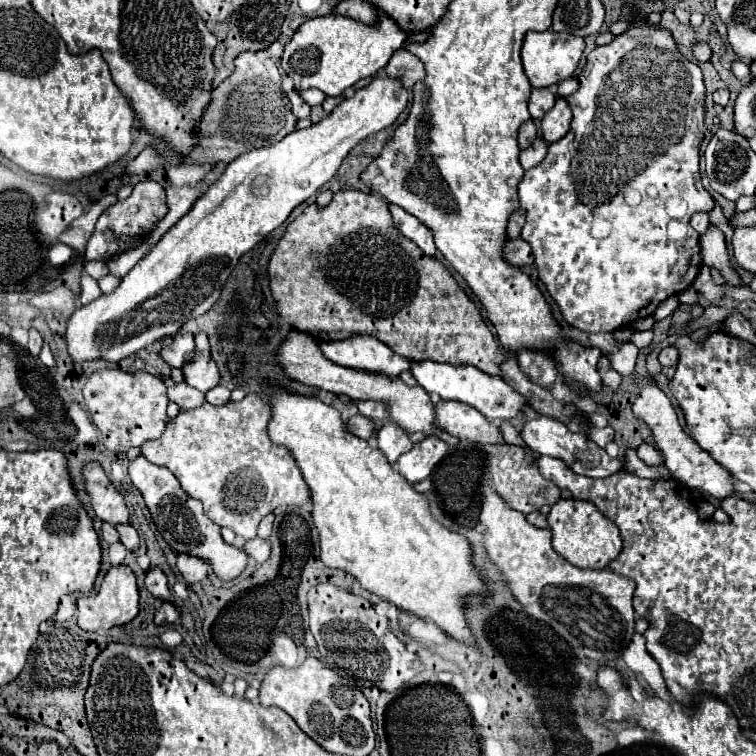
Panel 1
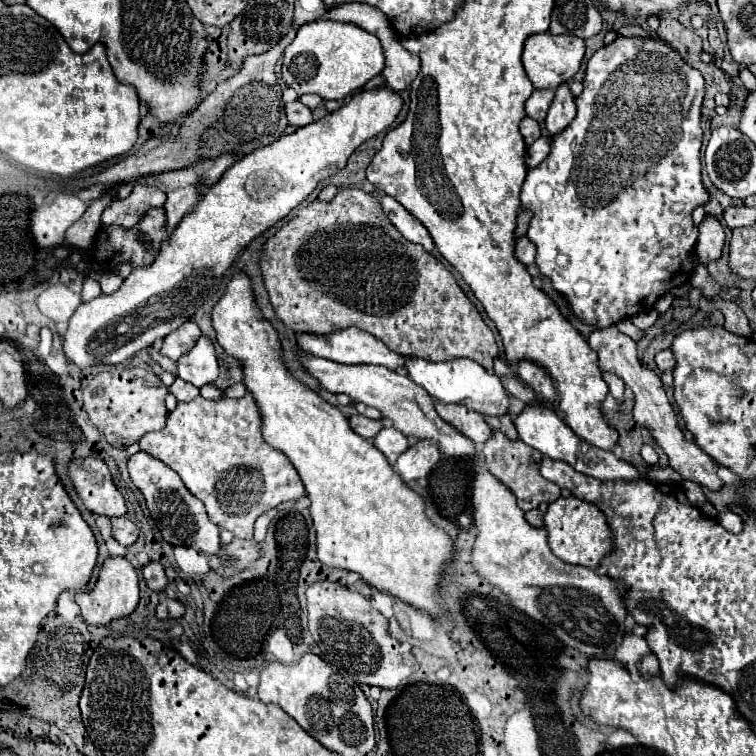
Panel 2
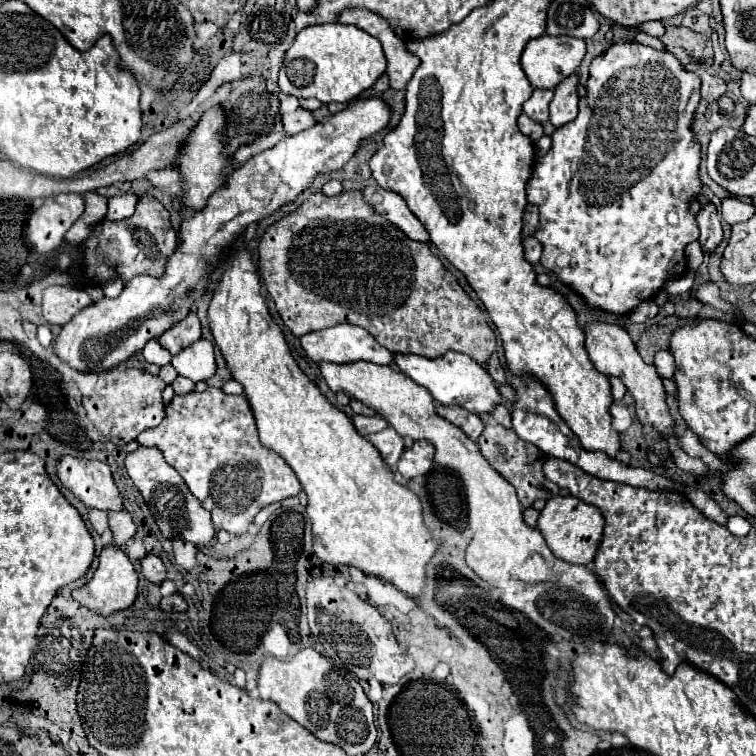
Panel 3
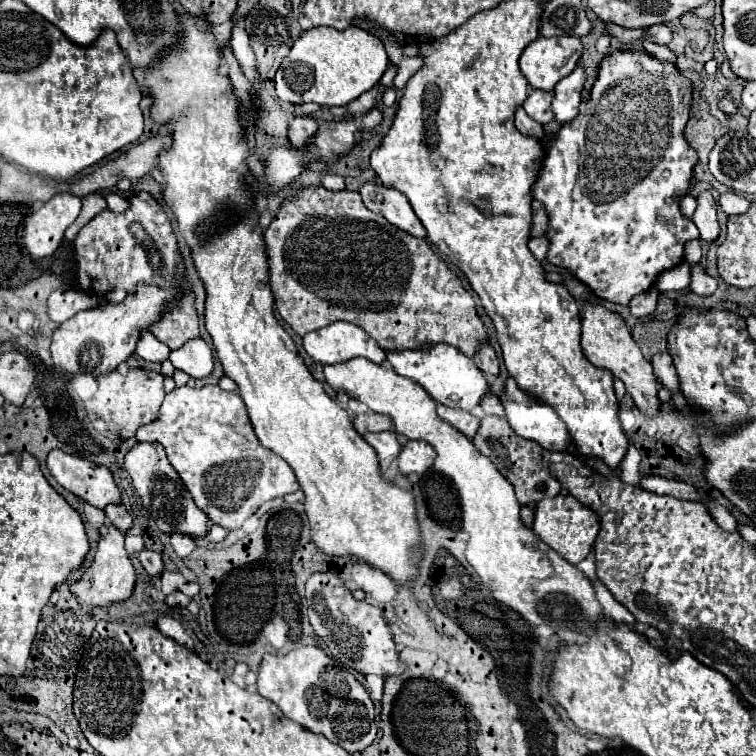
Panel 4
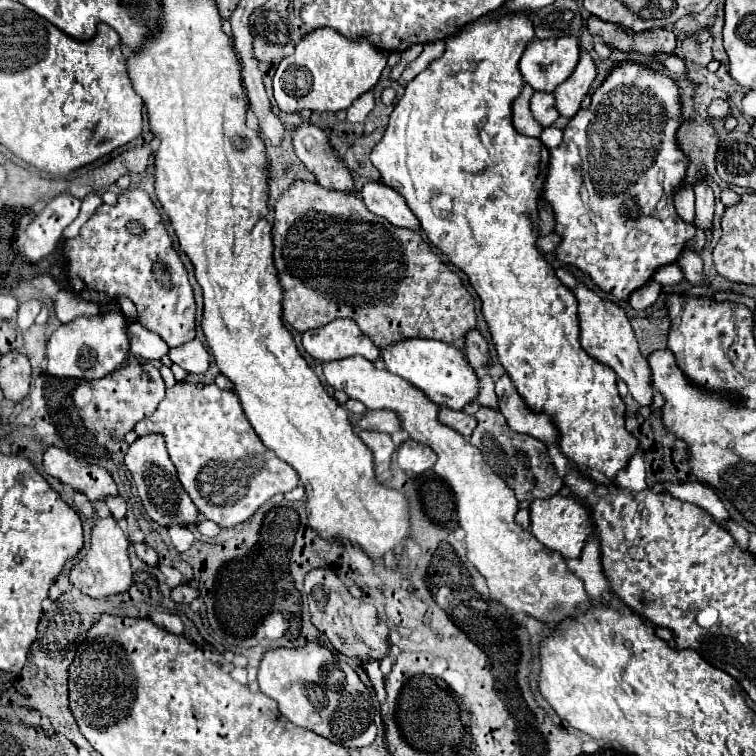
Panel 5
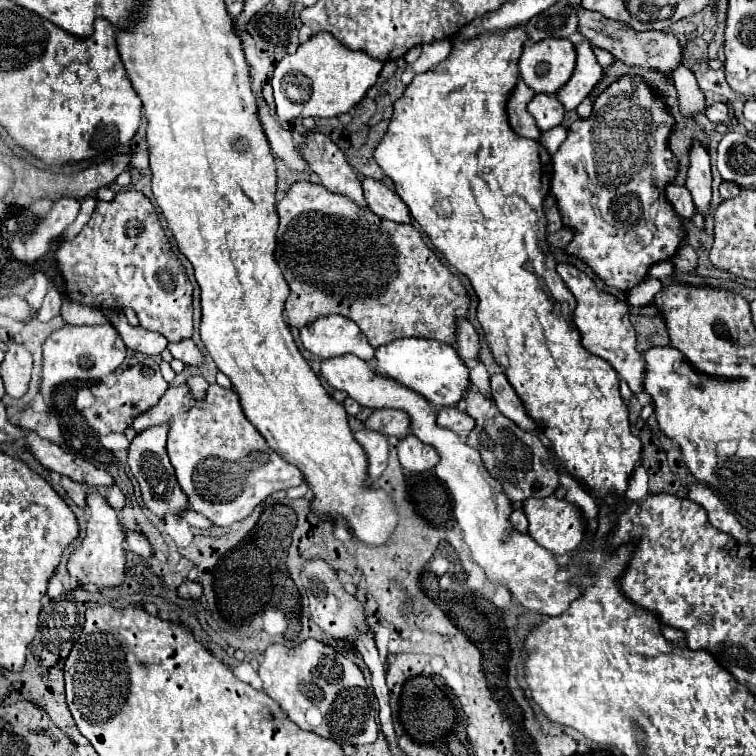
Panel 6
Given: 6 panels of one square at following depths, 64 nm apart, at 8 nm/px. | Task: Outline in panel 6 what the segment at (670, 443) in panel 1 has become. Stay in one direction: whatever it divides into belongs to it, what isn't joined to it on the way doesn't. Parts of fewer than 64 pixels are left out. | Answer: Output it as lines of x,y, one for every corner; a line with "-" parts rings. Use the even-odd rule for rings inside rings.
558,264
556,272
560,274
564,284
570,288
574,298
578,300
578,306
574,312
574,324
580,330
584,348
588,352
592,352
594,356
608,360
608,364
628,382
630,390
634,394
644,392
642,376
644,376
646,362
644,362
642,354
638,354
638,350
636,350
636,334
634,334
634,328
628,318
628,306
624,302
620,302
616,296
598,290
596,284
584,272
574,268
572,264

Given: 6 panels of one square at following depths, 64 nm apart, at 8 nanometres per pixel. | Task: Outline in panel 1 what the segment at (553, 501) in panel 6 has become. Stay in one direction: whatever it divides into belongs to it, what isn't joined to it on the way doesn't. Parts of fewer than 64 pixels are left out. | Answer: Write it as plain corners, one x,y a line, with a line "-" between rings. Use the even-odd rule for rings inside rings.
574,498
558,500
548,514
548,524
552,530
554,550
578,568
604,570
622,552
622,540
618,528
604,514
600,514
598,508
590,502

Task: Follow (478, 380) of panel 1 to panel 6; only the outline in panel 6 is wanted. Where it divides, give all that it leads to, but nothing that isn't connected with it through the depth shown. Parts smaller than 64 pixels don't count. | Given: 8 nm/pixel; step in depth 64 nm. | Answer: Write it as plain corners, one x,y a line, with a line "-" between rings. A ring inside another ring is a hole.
398,338
376,348
378,372
394,378
402,386
422,394
434,406
458,406
464,392
470,388
470,370
458,352
444,342
426,338

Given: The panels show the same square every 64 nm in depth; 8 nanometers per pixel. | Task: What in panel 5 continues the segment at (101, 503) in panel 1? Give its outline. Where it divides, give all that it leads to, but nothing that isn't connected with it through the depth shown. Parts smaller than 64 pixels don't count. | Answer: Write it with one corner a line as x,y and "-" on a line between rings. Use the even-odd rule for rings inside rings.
50,446
44,452
44,470
62,484
86,494
92,504
102,502
108,496
118,496
116,482
108,470
88,464
84,458
74,458
56,446

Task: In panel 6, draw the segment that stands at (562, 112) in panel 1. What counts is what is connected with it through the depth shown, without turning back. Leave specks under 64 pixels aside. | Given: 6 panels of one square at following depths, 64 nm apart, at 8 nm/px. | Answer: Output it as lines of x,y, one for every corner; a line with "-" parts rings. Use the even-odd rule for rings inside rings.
588,42
576,46
578,60
576,60
576,70
572,78
564,84
564,88
558,90
558,100
564,104
564,110
576,110
576,106
592,92
592,88
598,84
602,78
602,66
598,64
592,46

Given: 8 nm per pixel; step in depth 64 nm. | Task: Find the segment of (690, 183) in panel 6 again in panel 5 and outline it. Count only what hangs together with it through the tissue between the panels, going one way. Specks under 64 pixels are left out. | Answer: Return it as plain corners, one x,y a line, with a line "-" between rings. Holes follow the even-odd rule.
700,180
694,186
694,194
696,194
696,218
694,224
698,230
712,230
712,220
714,220
714,194
712,188

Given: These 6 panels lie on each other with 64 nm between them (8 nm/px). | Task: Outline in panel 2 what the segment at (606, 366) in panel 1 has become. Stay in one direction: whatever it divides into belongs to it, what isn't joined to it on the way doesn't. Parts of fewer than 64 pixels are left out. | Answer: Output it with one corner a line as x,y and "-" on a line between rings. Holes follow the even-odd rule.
604,372
602,376
604,376
604,382
606,382
608,388
610,388
610,394
612,394
616,400
620,400
620,398
624,396
624,382
622,382
622,378
620,378
620,376
614,376
612,372

